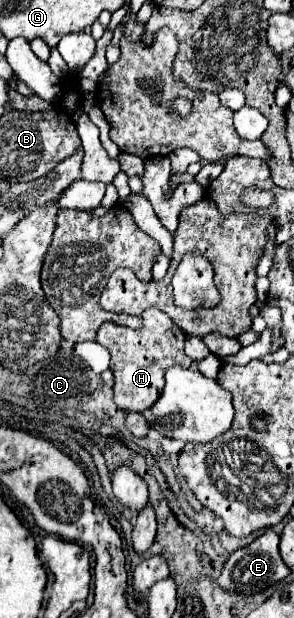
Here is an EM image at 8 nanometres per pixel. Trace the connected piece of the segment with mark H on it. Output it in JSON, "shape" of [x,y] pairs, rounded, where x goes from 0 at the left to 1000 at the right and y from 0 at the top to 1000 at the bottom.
{"shape":[[[534,498],[493,502],[486,528],[452,534],[432,528],[405,528],[391,521],[344,524],[330,537],[330,553],[378,570],[371,599],[391,608],[384,644],[391,654],[439,667],[486,667],[514,660],[514,654],[541,644],[554,631],[561,599],[582,592],[650,592],[650,579],[622,570],[629,540],[575,518],[575,511]]]}

